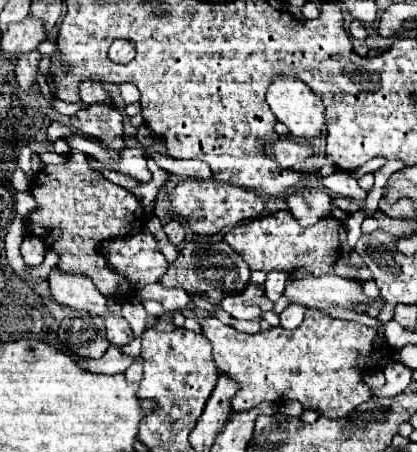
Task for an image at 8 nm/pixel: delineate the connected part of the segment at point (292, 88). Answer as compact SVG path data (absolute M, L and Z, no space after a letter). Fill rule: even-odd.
M275 77L267 91L267 103L273 111L273 115L289 127L289 135L295 141L315 141L321 137L321 131L325 127L325 107L321 99L299 79L293 77Z

